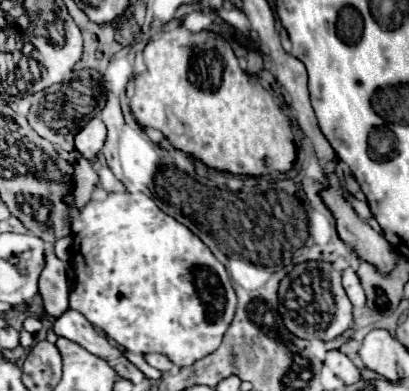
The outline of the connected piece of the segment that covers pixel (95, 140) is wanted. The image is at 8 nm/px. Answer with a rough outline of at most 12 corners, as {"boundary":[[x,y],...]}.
{"boundary":[[100,117],[90,119],[74,137],[90,161],[106,141]]}

